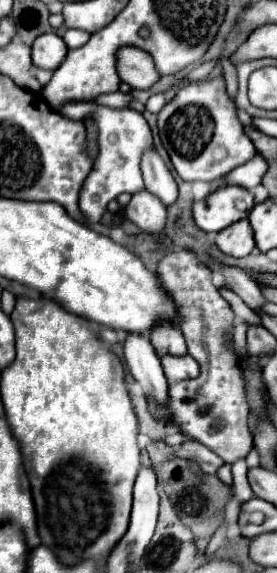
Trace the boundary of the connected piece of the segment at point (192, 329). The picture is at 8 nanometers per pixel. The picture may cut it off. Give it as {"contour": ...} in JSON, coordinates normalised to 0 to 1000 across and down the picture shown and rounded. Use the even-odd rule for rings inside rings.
{"contour":[[[661,431],[617,438],[574,455],[567,480],[646,539],[646,567],[668,585],[682,620],[726,634],[726,654],[711,661],[610,672],[610,717],[682,763],[726,770],[812,808],[841,812],[848,805],[884,801],[913,784],[913,763],[892,745],[899,710],[884,700],[884,672],[856,623],[819,602],[819,578],[841,571],[848,550],[769,497],[769,473],[726,462],[726,452],[697,438]]]}

